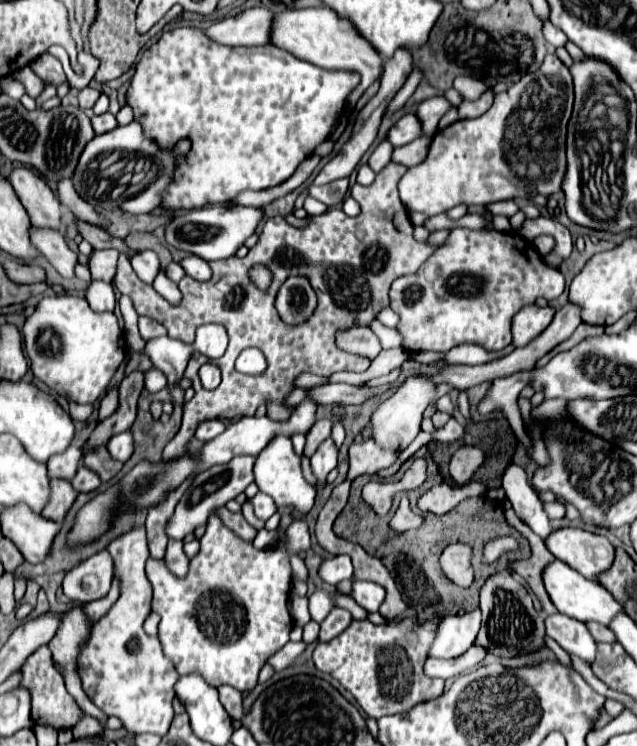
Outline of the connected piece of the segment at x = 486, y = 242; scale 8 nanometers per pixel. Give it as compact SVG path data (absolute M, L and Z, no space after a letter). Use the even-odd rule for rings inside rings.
M467 227L451 229L443 247L427 259L417 273L399 277L389 291L389 307L399 315L397 331L403 337L403 349L409 353L435 351L445 353L457 345L473 343L487 351L501 351L511 343L511 319L525 305L535 303L537 297L555 299L563 293L565 279L559 269L549 269L533 245L519 235L501 231L473 231Z

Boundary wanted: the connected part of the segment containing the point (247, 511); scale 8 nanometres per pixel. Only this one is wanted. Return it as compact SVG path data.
M245 502L241 507L242 513L246 521L255 527L258 531L265 527L265 522L257 519L254 515L254 511L250 502Z

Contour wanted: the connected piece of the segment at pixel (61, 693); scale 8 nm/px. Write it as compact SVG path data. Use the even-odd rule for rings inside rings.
M47 645L39 647L33 655L29 655L25 665L21 667L21 671L23 671L21 687L27 687L31 691L31 699L33 699L31 717L37 725L51 725L55 729L69 729L79 721L81 709L77 707L75 699L71 699L71 695L67 693L67 689L63 685L63 677L53 669L51 651L47 649Z

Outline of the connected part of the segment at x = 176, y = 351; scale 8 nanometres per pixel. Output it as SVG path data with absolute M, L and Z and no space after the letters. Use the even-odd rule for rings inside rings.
M155 337L155 339L147 341L143 353L151 359L153 367L165 375L171 403L183 407L185 391L179 387L179 381L183 379L183 373L185 373L189 357L193 353L193 347L183 341L177 341L177 339Z

